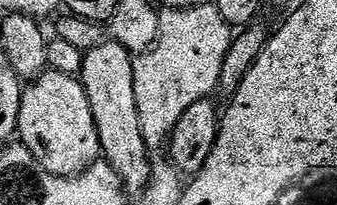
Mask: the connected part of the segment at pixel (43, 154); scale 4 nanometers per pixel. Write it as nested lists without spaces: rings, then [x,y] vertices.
[[[46,70],[45,74],[32,80],[21,92],[17,130],[20,142],[36,157],[38,168],[52,175],[79,175],[102,158],[99,133],[95,129],[95,117],[91,113],[91,101],[87,101],[87,93],[80,78],[72,75]]]

